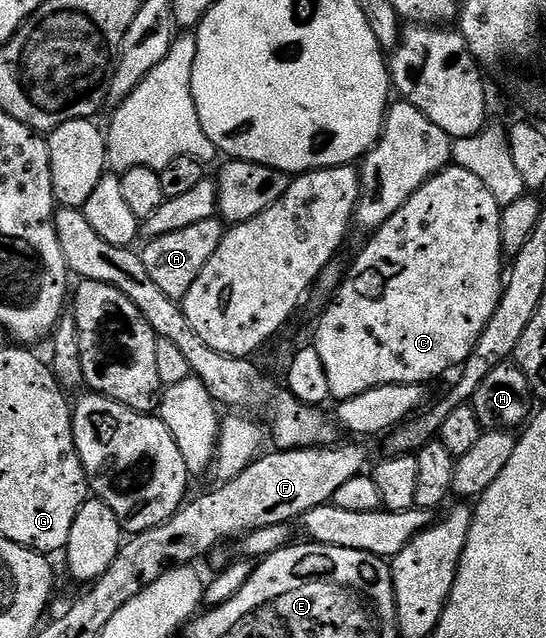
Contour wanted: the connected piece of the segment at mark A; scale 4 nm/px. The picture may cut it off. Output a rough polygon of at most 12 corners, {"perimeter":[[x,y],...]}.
{"perimeter":[[219,217],[151,239],[147,274],[183,303],[218,252]]}

